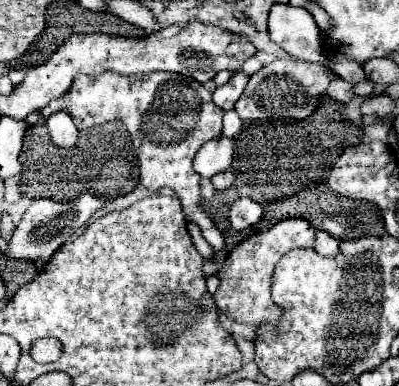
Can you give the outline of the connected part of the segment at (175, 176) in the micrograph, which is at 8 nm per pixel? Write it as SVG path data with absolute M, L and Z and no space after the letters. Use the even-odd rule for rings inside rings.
M105 70L95 76L77 74L69 92L63 98L51 100L43 114L49 118L53 112L67 112L71 114L77 130L89 130L103 122L119 120L125 128L111 124L111 152L113 154L133 154L137 152L141 164L141 184L149 190L157 192L157 188L171 188L177 192L179 200L183 202L185 214L199 226L201 236L211 244L215 258L207 260L203 266L203 276L209 278L217 274L227 258L225 242L221 232L215 228L211 218L199 206L199 174L193 170L193 158L197 150L221 136L221 118L223 110L213 104L213 94L205 90L203 84L195 82L193 78L175 74L175 72L149 72L149 74L133 74L123 76L111 70ZM129 139L133 140L132 143Z

